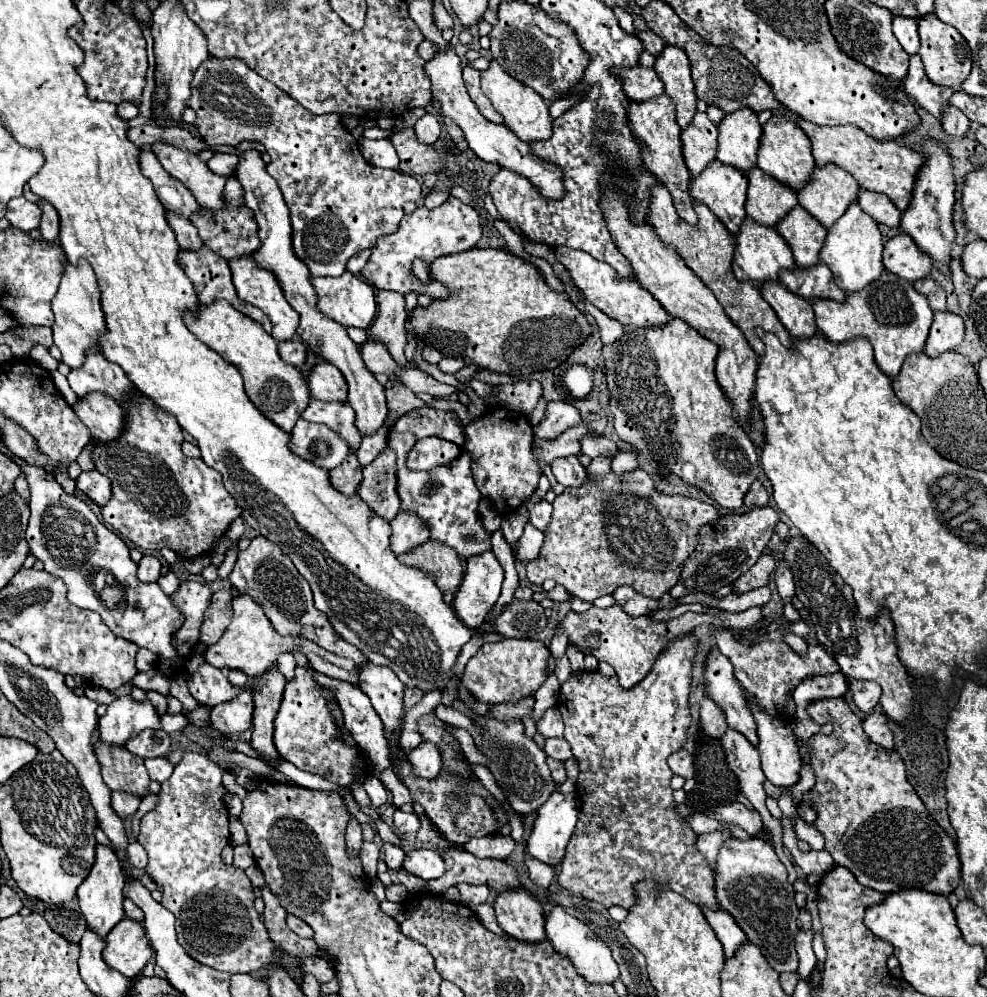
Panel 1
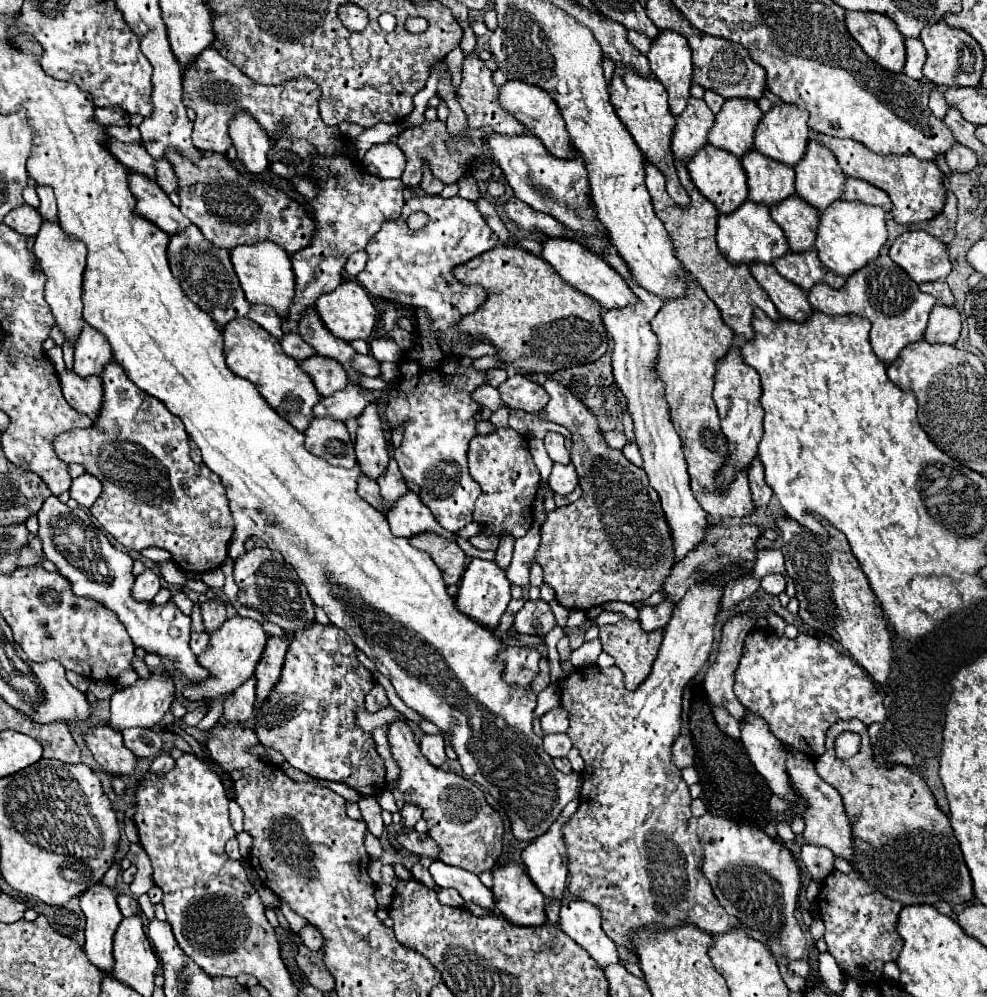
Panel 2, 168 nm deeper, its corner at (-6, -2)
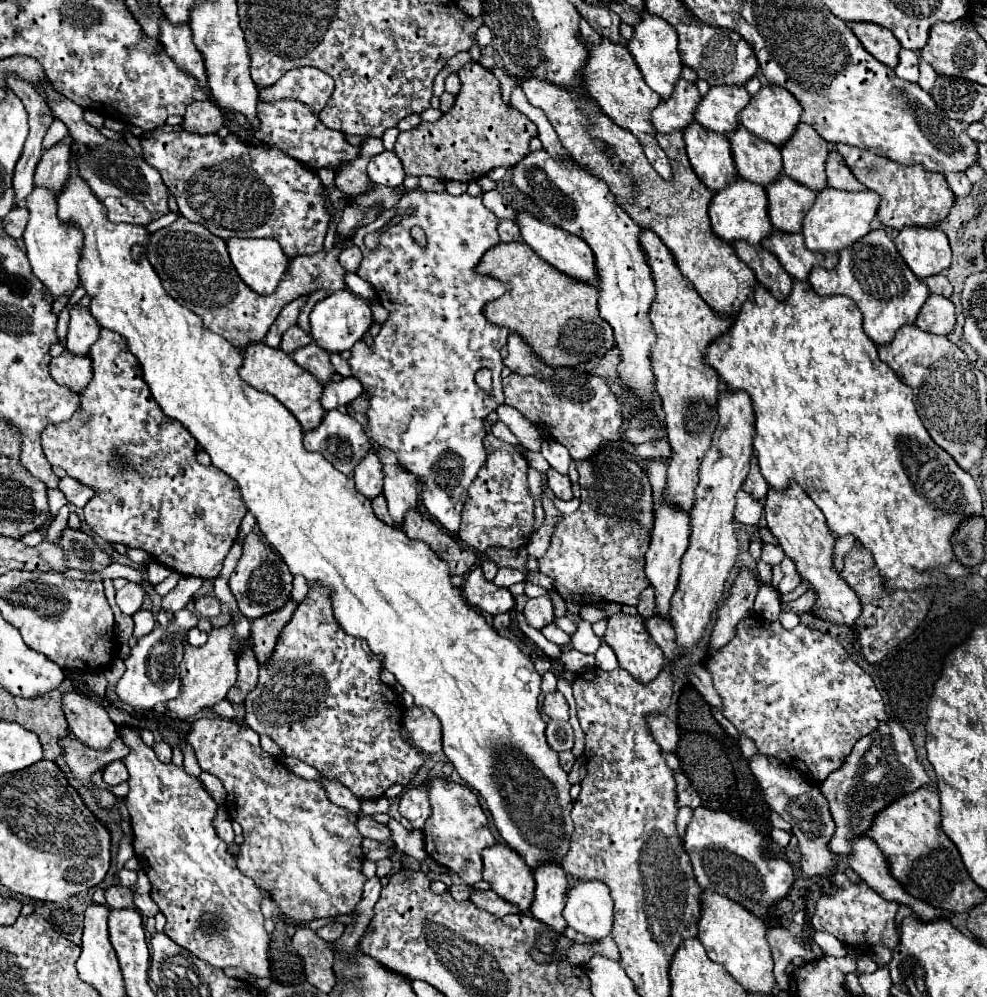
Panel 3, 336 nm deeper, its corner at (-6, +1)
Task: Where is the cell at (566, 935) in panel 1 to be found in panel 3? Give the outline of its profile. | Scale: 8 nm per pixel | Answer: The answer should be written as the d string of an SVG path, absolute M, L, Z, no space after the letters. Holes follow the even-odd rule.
M575 883L567 893L563 917L569 927L591 941L601 941L611 935L613 899L605 883Z

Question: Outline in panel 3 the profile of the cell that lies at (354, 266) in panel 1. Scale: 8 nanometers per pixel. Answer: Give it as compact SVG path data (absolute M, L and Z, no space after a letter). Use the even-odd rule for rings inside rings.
M357 245L345 247L341 251L341 255L339 255L339 263L341 263L341 267L345 271L357 271L357 267L361 263L361 251L359 251L359 247Z

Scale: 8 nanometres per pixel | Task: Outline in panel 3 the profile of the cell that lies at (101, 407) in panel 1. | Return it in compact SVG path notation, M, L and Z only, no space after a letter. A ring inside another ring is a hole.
M65 349L59 357L51 359L51 377L67 385L73 393L81 393L93 379L93 367L91 359L83 355L69 355Z

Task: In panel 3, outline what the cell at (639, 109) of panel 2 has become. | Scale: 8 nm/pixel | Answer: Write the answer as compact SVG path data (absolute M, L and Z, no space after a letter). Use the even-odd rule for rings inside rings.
M603 39L599 45L591 45L585 41L585 45L589 49L589 61L583 71L583 83L589 91L589 95L597 101L599 109L607 117L611 117L619 127L629 129L639 139L639 143L645 147L645 155L647 155L649 163L655 167L655 171L663 179L671 181L673 179L671 163L669 163L665 151L659 147L655 133L649 131L649 129L653 129L651 111L653 111L653 107L659 107L661 97L645 83L643 73L639 71L633 55L623 45L615 45L607 39Z

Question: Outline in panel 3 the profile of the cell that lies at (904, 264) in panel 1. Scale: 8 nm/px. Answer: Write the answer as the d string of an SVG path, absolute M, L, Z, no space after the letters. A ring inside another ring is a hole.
M905 227L895 237L895 245L919 279L939 275L951 265L949 239L935 227Z

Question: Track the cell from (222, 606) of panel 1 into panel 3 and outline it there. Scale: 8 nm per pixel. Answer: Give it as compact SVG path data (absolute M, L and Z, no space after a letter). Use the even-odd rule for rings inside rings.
M197 597L195 599L195 609L199 613L199 617L203 619L211 619L211 617L217 617L219 615L219 601L217 599L211 599L211 597Z

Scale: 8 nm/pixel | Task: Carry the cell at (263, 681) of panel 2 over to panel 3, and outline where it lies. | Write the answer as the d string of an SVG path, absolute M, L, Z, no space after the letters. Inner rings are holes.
M289 603L289 607L281 607L281 611L273 611L273 615L265 615L253 621L251 639L253 639L253 653L259 663L267 663L269 657L273 655L277 637L283 631L283 627L289 623L293 609L295 603Z

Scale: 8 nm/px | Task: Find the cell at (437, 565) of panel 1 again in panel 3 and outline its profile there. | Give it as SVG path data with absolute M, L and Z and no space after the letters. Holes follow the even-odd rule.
M409 511L405 523L401 527L411 539L419 539L427 543L447 565L451 575L465 575L473 569L477 555L473 551L463 549L449 533L445 533L429 515L423 511Z

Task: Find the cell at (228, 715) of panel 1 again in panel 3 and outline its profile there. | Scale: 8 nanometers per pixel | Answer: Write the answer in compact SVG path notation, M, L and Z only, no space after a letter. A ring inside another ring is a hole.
M251 649L243 651L239 661L237 661L237 667L239 667L239 675L237 675L237 683L229 689L227 693L227 699L233 703L233 705L241 705L245 703L245 697L257 687L257 675L259 675L259 663L253 655Z

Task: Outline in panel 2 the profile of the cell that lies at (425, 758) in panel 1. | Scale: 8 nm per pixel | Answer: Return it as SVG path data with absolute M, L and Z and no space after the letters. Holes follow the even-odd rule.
M425 734L419 740L419 750L433 766L441 766L445 762L445 738L441 734Z

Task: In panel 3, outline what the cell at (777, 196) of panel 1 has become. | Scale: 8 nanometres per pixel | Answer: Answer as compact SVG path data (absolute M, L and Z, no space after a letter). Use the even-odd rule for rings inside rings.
M739 127L729 141L737 173L743 179L767 187L783 175L783 159L779 147L755 139L755 135L745 131L745 127Z

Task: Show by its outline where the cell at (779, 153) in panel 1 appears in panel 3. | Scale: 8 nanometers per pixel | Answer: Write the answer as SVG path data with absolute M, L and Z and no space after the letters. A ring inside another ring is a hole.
M769 85L749 101L745 111L741 111L741 125L757 139L783 147L797 131L801 113L801 103L789 91Z

